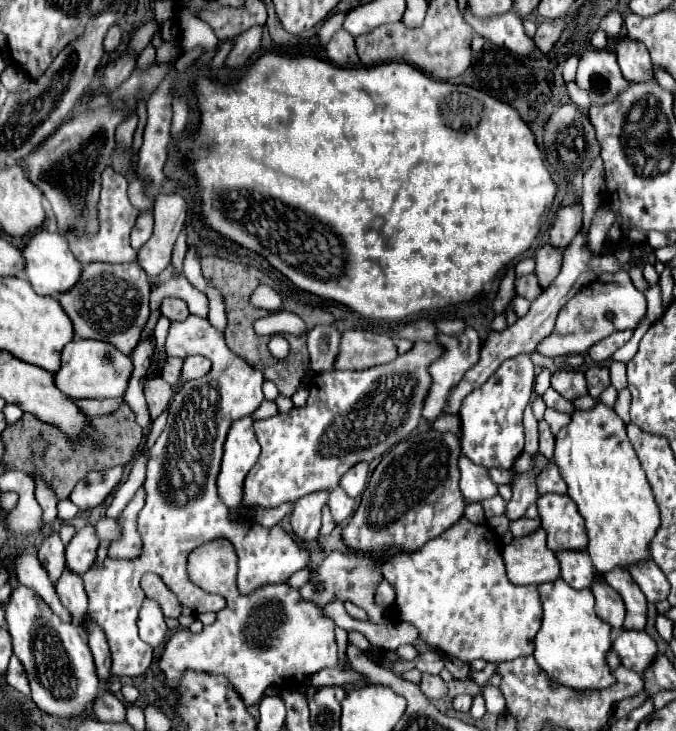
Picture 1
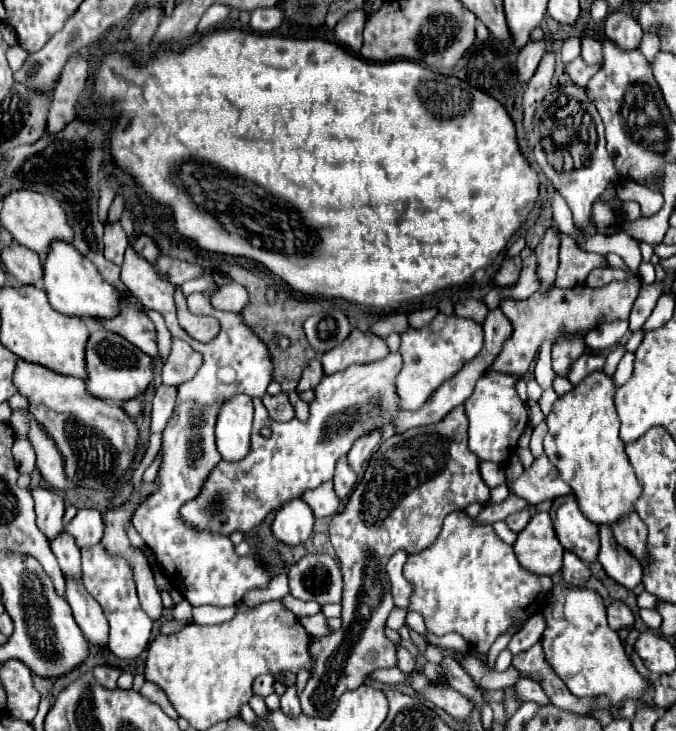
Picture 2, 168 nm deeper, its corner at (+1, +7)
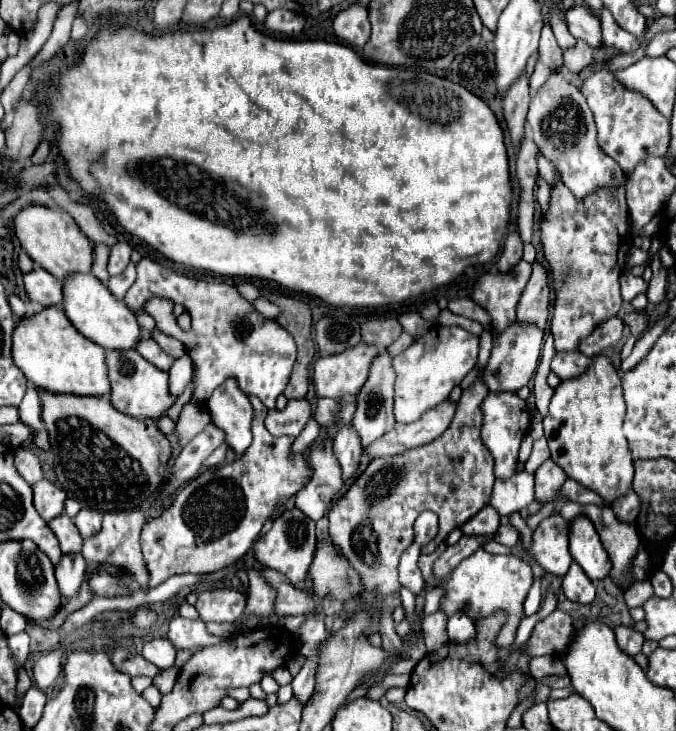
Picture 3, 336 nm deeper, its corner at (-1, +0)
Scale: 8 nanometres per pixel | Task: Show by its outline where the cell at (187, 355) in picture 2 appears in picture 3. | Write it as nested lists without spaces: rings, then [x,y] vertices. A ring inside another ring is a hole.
[[[152,331],[152,337],[156,339],[156,343],[170,355],[170,357],[174,357],[174,359],[180,359],[186,351],[184,351],[184,345],[178,341],[178,339],[174,339],[174,337],[170,337],[170,335],[164,335],[162,331]]]

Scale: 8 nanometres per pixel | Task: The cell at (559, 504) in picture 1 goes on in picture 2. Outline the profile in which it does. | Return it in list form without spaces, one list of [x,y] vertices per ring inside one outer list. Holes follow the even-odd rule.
[[[568,494],[568,496],[556,498],[550,510],[550,516],[562,546],[578,554],[580,560],[588,564],[594,562],[600,550],[598,526],[590,524],[590,520],[586,520],[586,516],[580,512],[576,496]]]

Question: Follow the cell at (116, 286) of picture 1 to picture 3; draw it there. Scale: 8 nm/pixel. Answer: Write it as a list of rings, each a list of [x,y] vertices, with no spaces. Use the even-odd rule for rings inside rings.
[[[146,335],[146,337],[142,337],[142,339],[138,341],[136,351],[138,351],[146,361],[150,361],[152,365],[156,365],[158,369],[164,369],[164,371],[168,371],[170,365],[174,363],[174,359],[172,359],[170,355],[164,355],[162,347],[160,347],[150,335]]]

